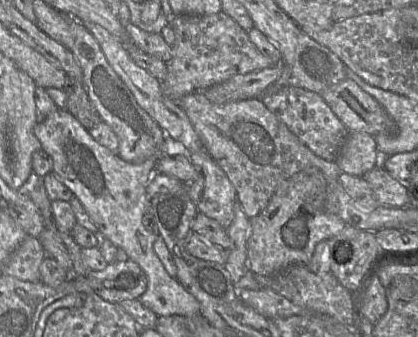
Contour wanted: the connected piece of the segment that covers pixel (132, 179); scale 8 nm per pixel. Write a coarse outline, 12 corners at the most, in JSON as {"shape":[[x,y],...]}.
{"shape":[[66,109],[34,134],[103,238],[147,278],[158,317],[200,314],[144,217],[159,157],[124,161]]}

